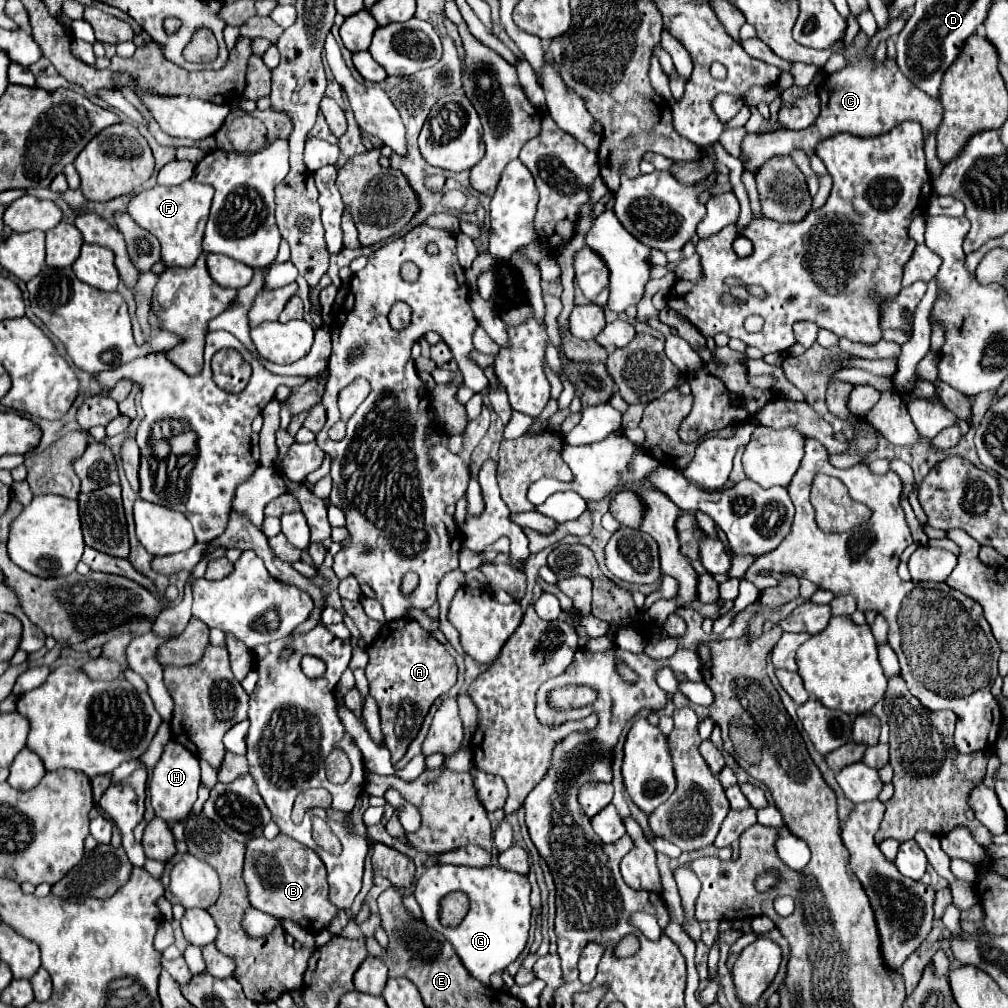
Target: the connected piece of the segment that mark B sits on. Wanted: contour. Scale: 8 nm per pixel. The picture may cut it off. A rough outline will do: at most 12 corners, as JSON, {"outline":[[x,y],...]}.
{"outline":[[287,835],[249,841],[253,907],[313,935],[339,913],[319,855]]}

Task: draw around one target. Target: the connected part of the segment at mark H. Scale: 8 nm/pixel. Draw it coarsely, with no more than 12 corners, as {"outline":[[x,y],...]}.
{"outline":[[169,741],[153,767],[155,815],[183,821],[199,789],[199,761]]}

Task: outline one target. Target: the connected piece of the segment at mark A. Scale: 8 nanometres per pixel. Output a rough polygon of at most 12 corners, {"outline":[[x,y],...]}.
{"outline":[[407,617],[367,645],[365,673],[397,763],[457,665]]}

